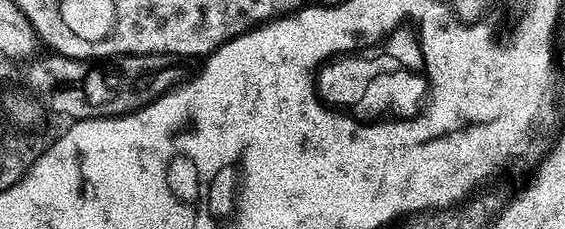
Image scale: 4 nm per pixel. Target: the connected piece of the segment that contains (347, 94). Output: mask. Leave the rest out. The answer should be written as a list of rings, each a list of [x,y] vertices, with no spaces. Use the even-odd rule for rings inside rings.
[[[394,33],[394,41],[385,41],[376,59],[356,59],[356,55],[352,57],[350,53],[340,55],[334,53],[332,63],[322,71],[322,75],[314,75],[314,85],[318,85],[318,95],[314,97],[317,106],[321,111],[327,112],[328,116],[334,116],[336,111],[342,111],[356,117],[360,99],[368,93],[368,85],[372,85],[384,73],[394,73],[403,67],[417,66],[417,56],[414,53],[406,53],[414,51],[417,43],[417,36],[412,33]]]

